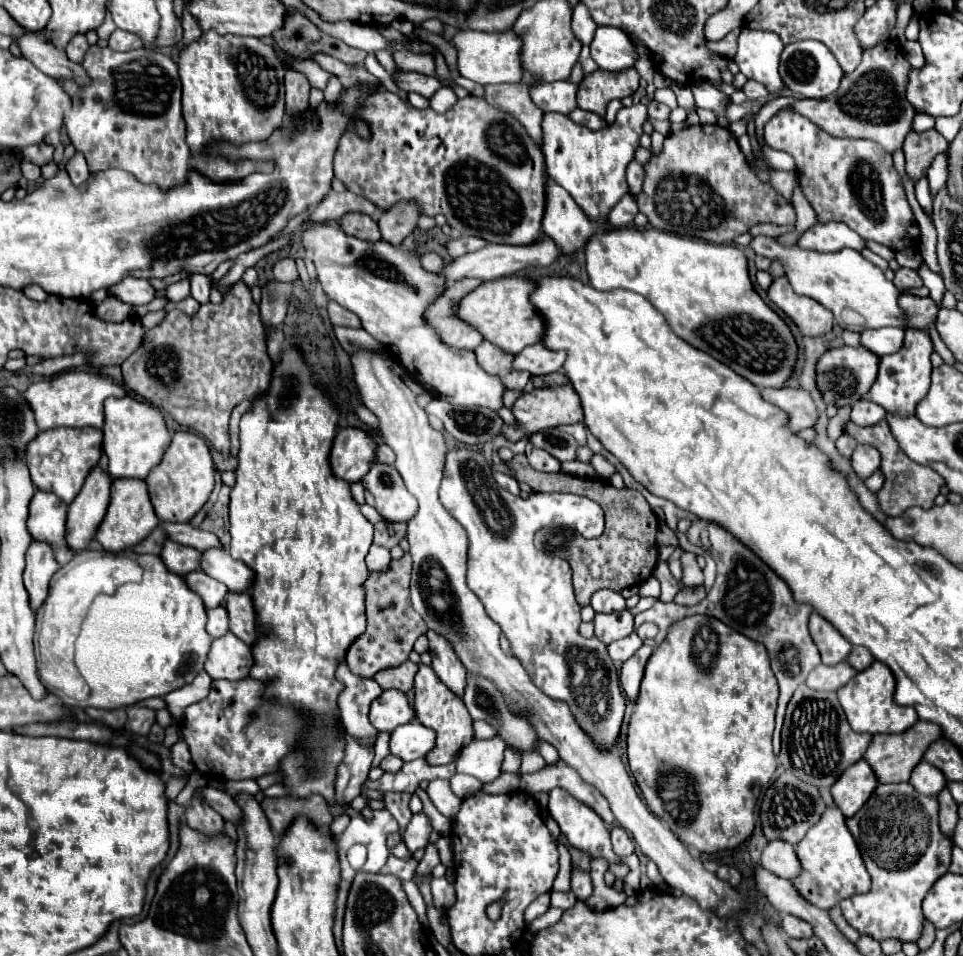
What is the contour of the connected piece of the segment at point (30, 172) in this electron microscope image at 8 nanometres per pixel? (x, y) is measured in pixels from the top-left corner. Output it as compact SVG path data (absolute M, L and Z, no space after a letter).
M28 160L22 162L22 174L28 182L38 182L40 180L40 168Z

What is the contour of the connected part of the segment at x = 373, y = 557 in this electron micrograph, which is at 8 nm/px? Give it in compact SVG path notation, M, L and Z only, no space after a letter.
M372 544L370 546L370 550L368 550L368 556L366 556L366 564L368 564L368 568L370 570L382 570L382 568L386 568L388 564L390 564L390 552L388 552L388 548L384 548L384 546L376 546L376 544Z

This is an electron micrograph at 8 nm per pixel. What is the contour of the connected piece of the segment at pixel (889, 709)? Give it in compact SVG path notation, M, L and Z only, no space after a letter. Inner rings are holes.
M874 662L870 668L858 672L842 690L838 690L838 700L844 708L844 714L854 732L868 732L868 734L900 734L904 728L908 730L918 720L918 714L910 706L898 706L892 700L894 696L894 674L882 662Z

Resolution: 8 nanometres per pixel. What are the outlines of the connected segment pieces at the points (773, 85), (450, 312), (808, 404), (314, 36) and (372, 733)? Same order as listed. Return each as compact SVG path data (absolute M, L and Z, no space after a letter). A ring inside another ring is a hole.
M742 26L734 62L746 78L764 84L770 94L776 94L786 88L778 74L782 50L784 42L778 34L768 30L746 30L746 26Z
M464 278L448 286L448 290L430 304L426 310L426 320L436 328L440 338L448 346L474 350L484 338L474 330L474 326L466 326L462 318L458 318L458 302L462 296L466 296L470 290L474 290L480 282L476 278Z
M764 388L762 398L768 402L774 402L778 408L786 410L790 414L790 428L794 432L800 432L804 428L810 428L818 422L818 408L810 396L810 392L802 388Z
M288 8L286 24L282 30L274 32L274 38L278 42L276 52L282 60L284 60L284 52L288 52L294 58L302 58L302 60L310 60L316 52L324 52L346 64L360 64L366 54L358 48L346 46L342 40L336 40L320 32L310 20L306 20L294 8Z
M346 660L338 662L336 676L338 682L344 684L344 690L338 696L338 706L342 722L346 722L346 732L362 744L374 744L378 732L368 720L368 710L382 694L382 688L374 682L374 678L358 678L358 674L350 674Z

